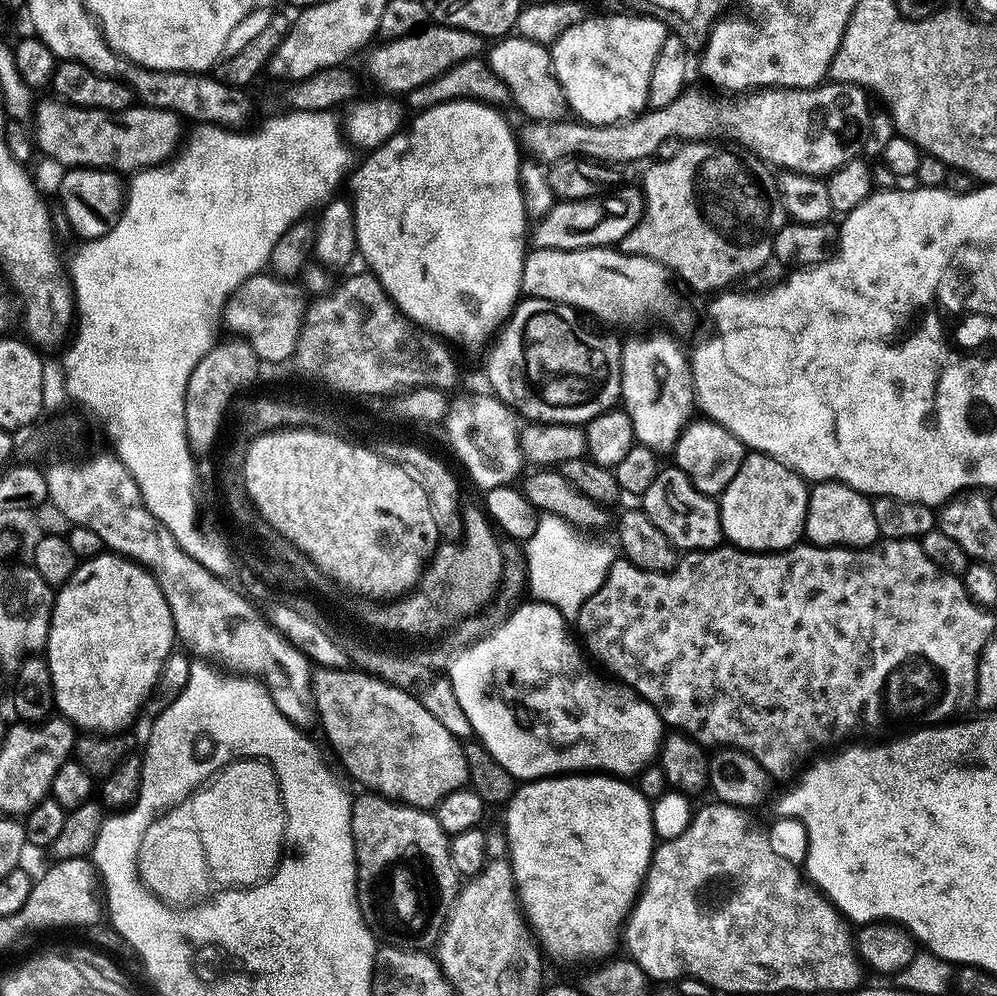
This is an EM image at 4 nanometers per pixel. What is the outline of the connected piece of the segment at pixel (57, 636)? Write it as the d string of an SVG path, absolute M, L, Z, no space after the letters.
M108 550L101 552L99 556L77 563L74 574L55 593L50 630L48 631L46 659L50 666L50 678L54 678L55 711L65 720L76 725L77 729L88 734L127 733L129 731L128 727L135 722L136 715L138 717L141 715L144 703L147 702L148 696L154 690L154 682L158 682L158 674L169 656L172 655L176 643L176 627L174 626L174 618L170 614L170 606L166 602L156 579L142 565L128 559L127 556L113 554Z

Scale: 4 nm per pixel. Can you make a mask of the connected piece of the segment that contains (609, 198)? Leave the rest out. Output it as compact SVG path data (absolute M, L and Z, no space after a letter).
M625 187L615 194L605 194L590 200L560 200L545 216L539 217L530 228L532 248L550 250L582 250L619 245L622 238L638 226L644 213L644 198L639 187Z

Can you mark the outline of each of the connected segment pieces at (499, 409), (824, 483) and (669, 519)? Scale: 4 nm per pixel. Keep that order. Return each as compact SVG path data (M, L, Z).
M472 392L457 400L455 397L448 405L448 415L442 424L442 428L448 431L453 454L470 475L476 476L480 490L511 485L515 481L512 479L516 475L519 477L526 468L524 451L520 448L521 417L497 396L484 392Z
M821 480L811 485L808 494L808 509L804 523L804 536L807 543L817 544L819 548L868 548L881 539L878 522L874 522L872 500L864 493L854 490L848 484L836 480Z
M661 467L654 482L642 496L642 502L642 510L648 515L650 522L654 522L654 526L658 526L658 530L662 530L666 538L670 538L676 549L690 553L706 552L721 547L724 531L720 521L719 503L713 497L702 494L702 490L698 490L694 482L686 478L681 468Z

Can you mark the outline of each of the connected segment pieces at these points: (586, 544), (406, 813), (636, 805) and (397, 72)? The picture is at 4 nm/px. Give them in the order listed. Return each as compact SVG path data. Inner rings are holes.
M541 515L538 530L526 542L528 561L528 583L530 592L541 604L558 609L566 618L575 618L582 610L586 598L590 598L602 586L606 574L618 552L602 541L585 534L557 516Z
M365 791L364 796L357 795L352 801L352 837L356 847L356 906L362 910L362 918L367 922L368 928L377 941L393 948L419 948L428 950L440 939L440 932L444 923L448 920L448 912L452 909L452 901L455 900L457 891L462 883L457 876L454 866L450 862L450 850L448 833L438 826L435 815L423 808L412 808L409 804L400 804L397 800L388 800L385 796L374 792Z
M561 774L521 783L503 812L504 832L508 835L506 856L512 865L512 873L516 879L522 910L539 939L541 949L549 957L551 957L550 955L561 956L564 960L584 959L588 960L584 962L596 962L601 958L611 957L615 953L612 951L615 950L616 944L618 948L618 941L621 939L628 913L632 911L632 906L635 904L637 896L640 895L644 877L648 875L648 868L652 864L654 845L658 840L656 833L652 831L652 804L636 789L635 783L624 778L607 774Z
M438 23L425 26L419 32L412 32L397 40L384 40L378 44L368 56L368 76L384 94L407 94L422 86L422 82L438 78L438 74L450 70L450 66L458 66L458 62L466 62L472 56L480 56L482 52L481 37Z

